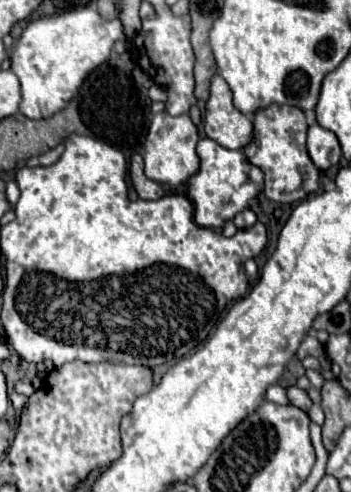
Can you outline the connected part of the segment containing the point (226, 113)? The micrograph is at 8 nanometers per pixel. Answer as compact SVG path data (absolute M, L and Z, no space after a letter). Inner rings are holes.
M220 75L212 77L204 131L206 137L226 149L244 149L252 141L252 119L232 105L232 91Z

